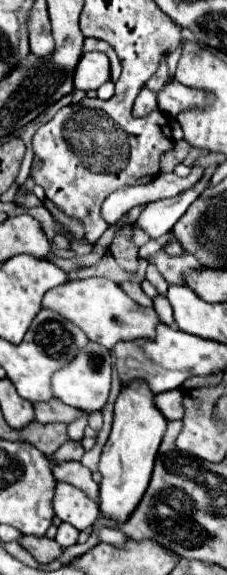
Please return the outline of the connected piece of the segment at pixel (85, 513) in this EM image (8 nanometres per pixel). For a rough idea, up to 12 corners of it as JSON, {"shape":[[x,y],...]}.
{"shape":[[69,483],[55,485],[53,511],[79,531],[99,515]]}

